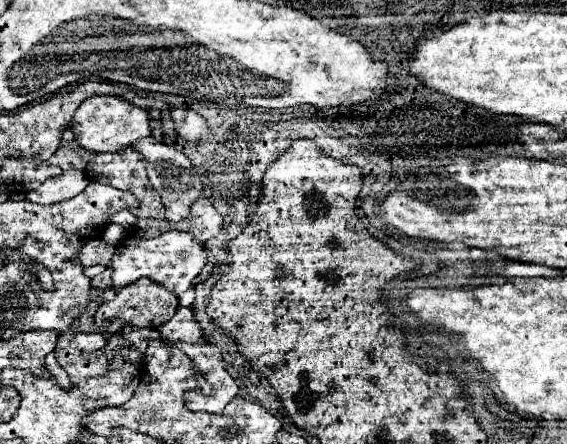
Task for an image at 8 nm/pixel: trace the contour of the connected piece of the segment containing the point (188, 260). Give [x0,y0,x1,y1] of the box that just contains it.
[114,231,206,295]

